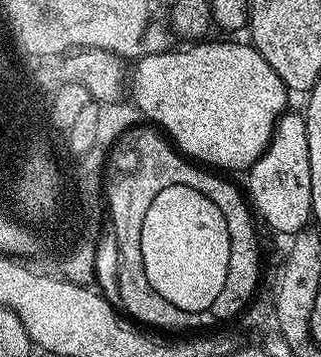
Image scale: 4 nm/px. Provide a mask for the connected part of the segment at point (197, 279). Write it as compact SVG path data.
M170 185L162 189L150 201L146 217L142 221L142 265L144 276L158 297L166 297L170 305L187 311L211 311L222 284L226 281L226 268L230 266L230 233L226 229L226 217L198 189L186 185Z

